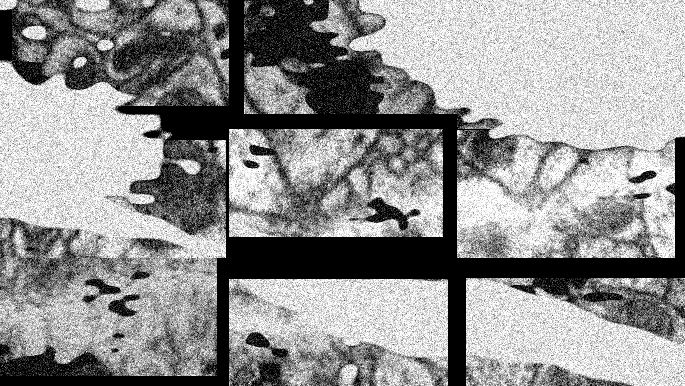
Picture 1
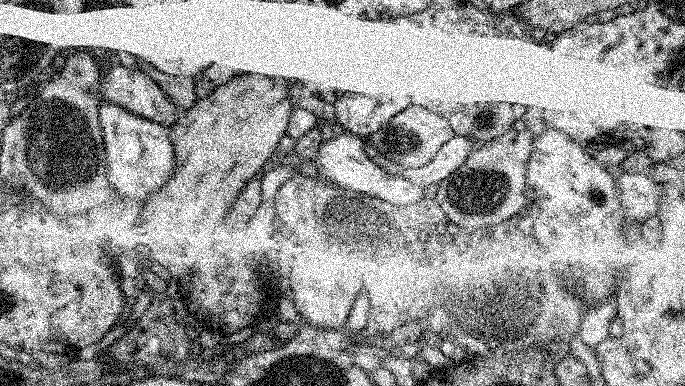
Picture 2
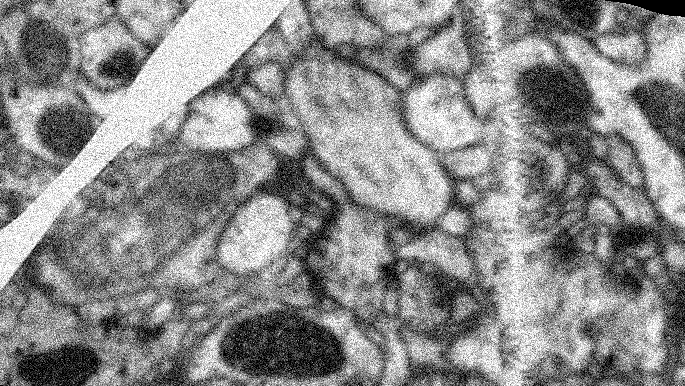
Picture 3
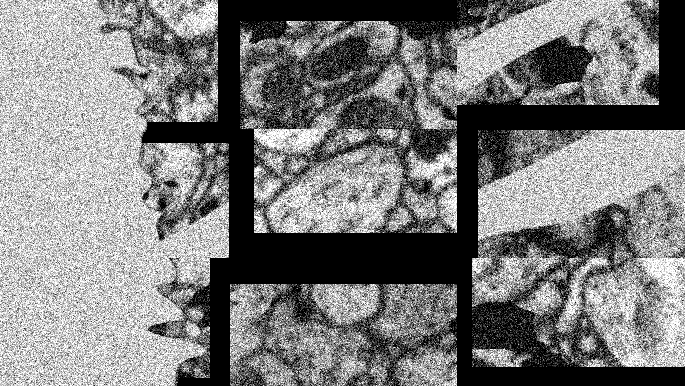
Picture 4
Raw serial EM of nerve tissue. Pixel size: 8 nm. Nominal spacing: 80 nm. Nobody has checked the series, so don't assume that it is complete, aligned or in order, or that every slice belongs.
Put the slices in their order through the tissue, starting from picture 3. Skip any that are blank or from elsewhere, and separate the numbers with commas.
3, 2, 4, 1

